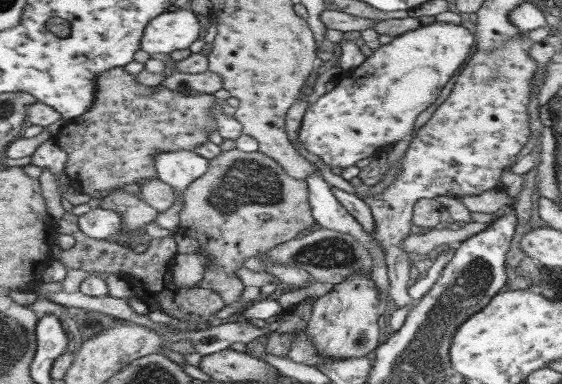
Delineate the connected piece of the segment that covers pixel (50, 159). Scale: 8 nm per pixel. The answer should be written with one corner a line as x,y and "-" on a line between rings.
47,136
45,143
42,143
31,157
31,164
40,168
48,168
53,175
61,179
62,184
66,187
68,184
72,186
68,175
65,173
67,162
68,153
51,136

